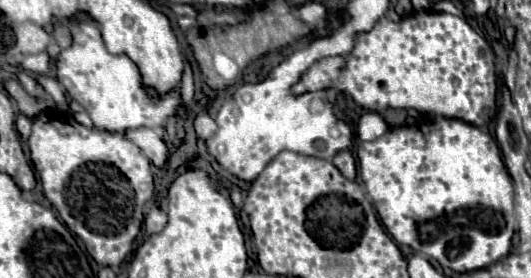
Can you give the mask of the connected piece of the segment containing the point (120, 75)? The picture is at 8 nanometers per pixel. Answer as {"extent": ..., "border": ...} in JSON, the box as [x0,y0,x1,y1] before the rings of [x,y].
{"extent":[55,20,179,134],"border":[[[77,20],[71,36],[71,46],[61,50],[55,58],[55,78],[65,88],[69,98],[85,108],[95,130],[115,134],[141,126],[155,128],[165,124],[165,120],[177,112],[179,92],[169,92],[155,100],[151,92],[143,88],[137,66],[127,56],[107,52],[101,40],[101,30],[93,20]]]}

